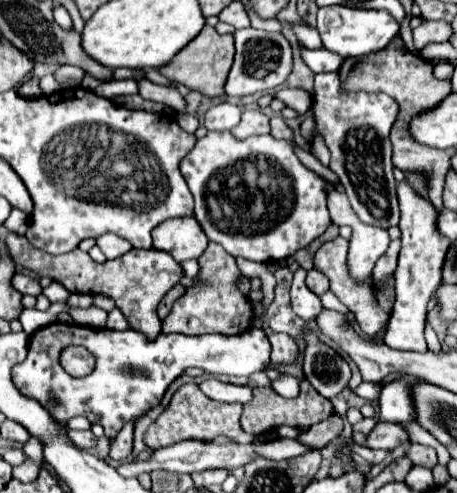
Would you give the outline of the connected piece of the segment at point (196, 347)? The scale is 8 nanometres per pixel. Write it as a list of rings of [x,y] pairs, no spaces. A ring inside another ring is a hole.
[[[51,324],[31,336],[29,354],[13,368],[11,380],[15,380],[15,388],[19,388],[23,396],[31,396],[33,400],[39,400],[39,404],[47,406],[47,412],[51,412],[59,424],[67,424],[73,416],[85,416],[91,424],[101,424],[107,438],[115,438],[123,424],[133,418],[141,418],[147,410],[159,406],[169,384],[185,374],[187,368],[197,366],[213,376],[251,376],[265,370],[269,364],[269,352],[271,344],[259,328],[249,328],[237,336],[159,334],[155,342],[147,342],[145,336],[135,330],[117,332],[85,326],[85,334],[81,334],[75,326]],[[69,344],[85,346],[97,356],[93,374],[73,378],[59,366],[59,352]],[[51,396],[61,402],[53,404]]]

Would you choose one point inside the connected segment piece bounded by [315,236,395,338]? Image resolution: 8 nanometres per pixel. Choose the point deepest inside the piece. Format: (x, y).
(372, 303)

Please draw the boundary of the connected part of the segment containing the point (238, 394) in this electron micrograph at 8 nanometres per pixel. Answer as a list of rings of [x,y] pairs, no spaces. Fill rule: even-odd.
[[[215,378],[203,380],[199,388],[211,400],[225,402],[225,404],[229,404],[229,402],[247,404],[247,402],[251,402],[251,396],[253,396],[253,390],[249,386],[235,386],[235,384],[227,384],[227,382],[215,380]]]

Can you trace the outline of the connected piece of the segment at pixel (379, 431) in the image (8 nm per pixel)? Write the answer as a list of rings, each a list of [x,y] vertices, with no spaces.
[[[379,422],[365,438],[363,446],[365,448],[383,448],[383,450],[393,450],[399,444],[407,444],[409,438],[405,430],[397,424],[391,422]]]

